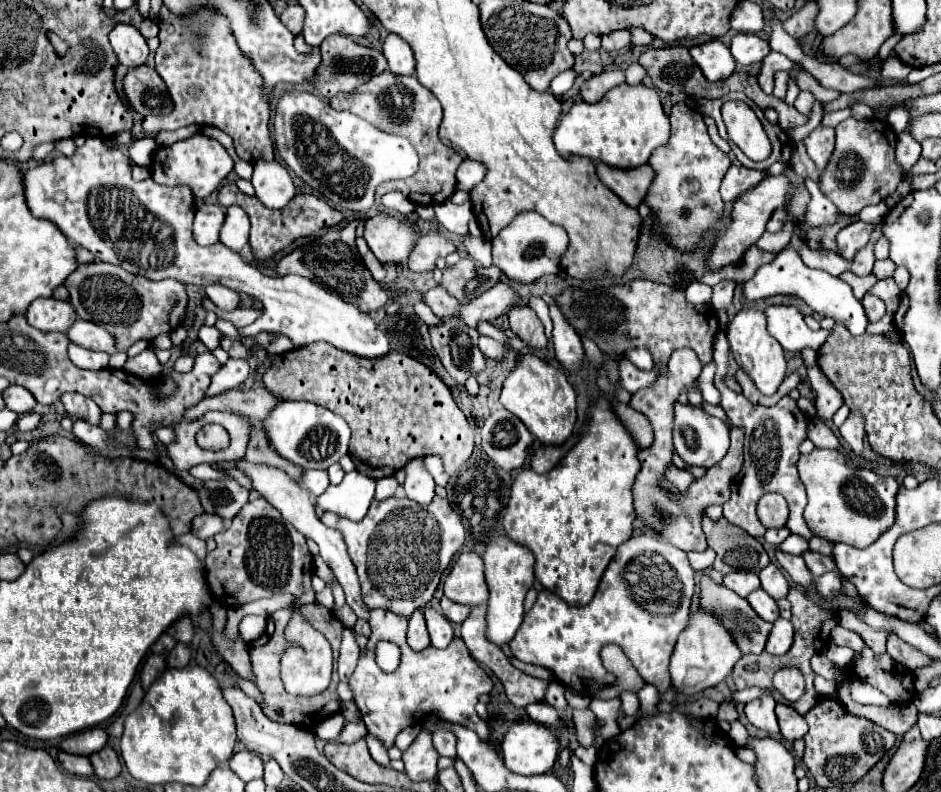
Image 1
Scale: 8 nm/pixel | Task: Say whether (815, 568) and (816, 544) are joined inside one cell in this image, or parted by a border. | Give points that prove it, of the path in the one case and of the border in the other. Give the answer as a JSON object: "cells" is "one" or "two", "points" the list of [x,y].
{"cells":"two","points":[[810,549],[813,552],[824,554],[828,557],[833,557]]}

